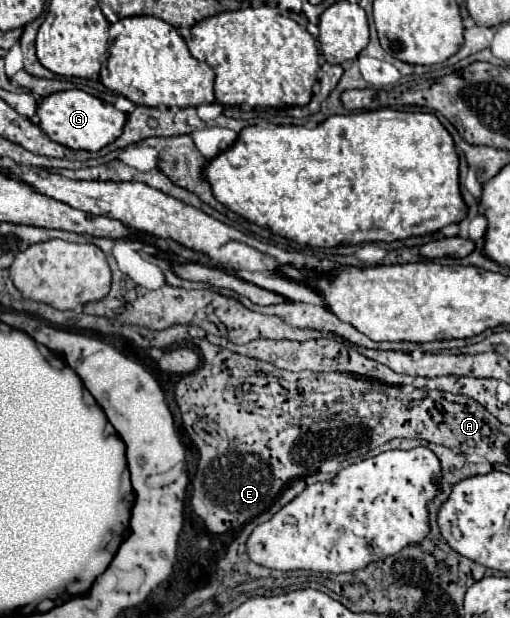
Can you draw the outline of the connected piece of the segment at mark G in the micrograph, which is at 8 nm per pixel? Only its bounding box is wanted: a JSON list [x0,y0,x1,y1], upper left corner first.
[37,89,125,151]

